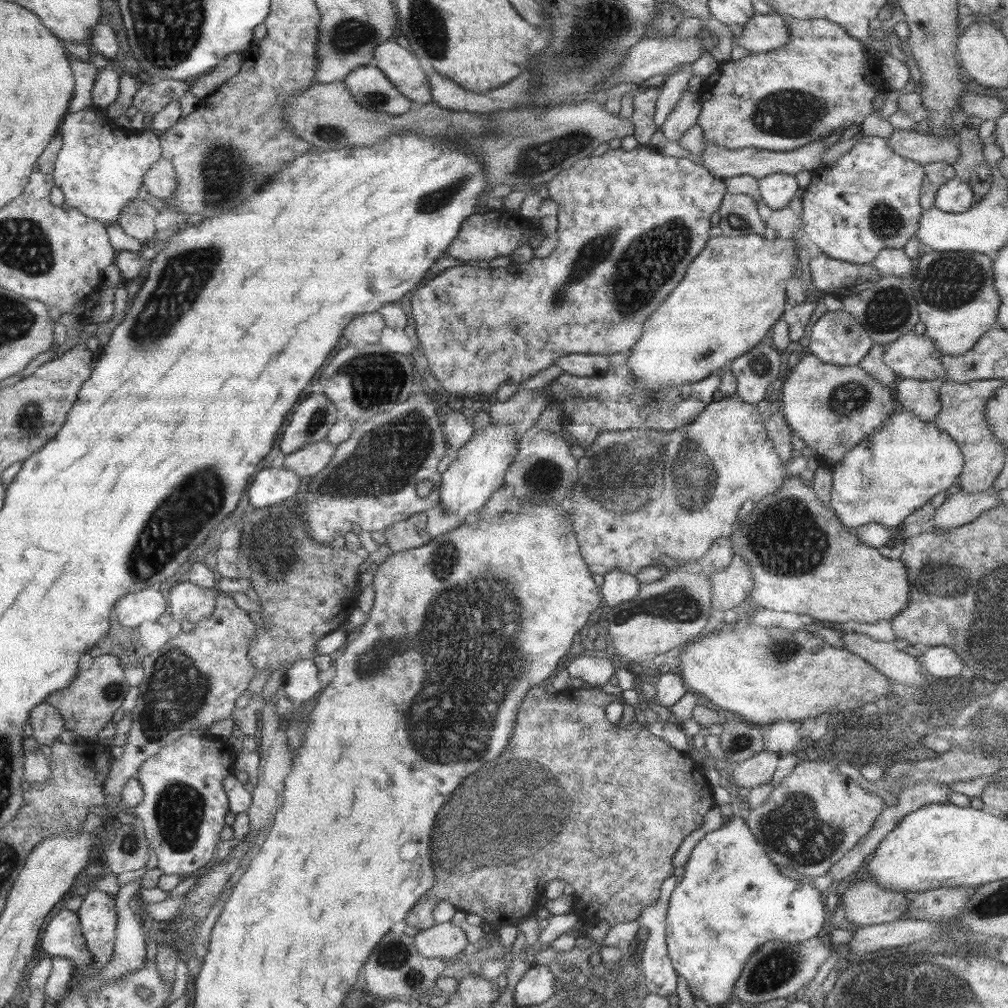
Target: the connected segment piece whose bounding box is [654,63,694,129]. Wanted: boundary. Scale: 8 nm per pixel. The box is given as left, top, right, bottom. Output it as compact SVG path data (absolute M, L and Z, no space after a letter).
M686 64L684 68L678 68L671 75L665 77L660 86L659 97L656 103L656 112L654 113L654 122L658 129L666 122L670 112L674 110L676 102L687 92L689 80L692 78L692 66Z

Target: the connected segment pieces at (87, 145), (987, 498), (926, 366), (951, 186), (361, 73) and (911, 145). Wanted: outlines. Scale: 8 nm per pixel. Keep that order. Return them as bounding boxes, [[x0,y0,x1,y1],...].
[[53,106,161,226],[934,487,1001,530],[882,334,944,381],[934,176,974,212],[343,64,412,116],[888,129,960,166]]

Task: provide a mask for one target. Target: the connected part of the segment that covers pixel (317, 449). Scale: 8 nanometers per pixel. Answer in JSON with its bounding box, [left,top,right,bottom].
[282,439,336,480]

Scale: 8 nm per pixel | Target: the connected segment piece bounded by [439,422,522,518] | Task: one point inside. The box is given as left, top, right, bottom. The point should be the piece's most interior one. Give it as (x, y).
(477, 470)

